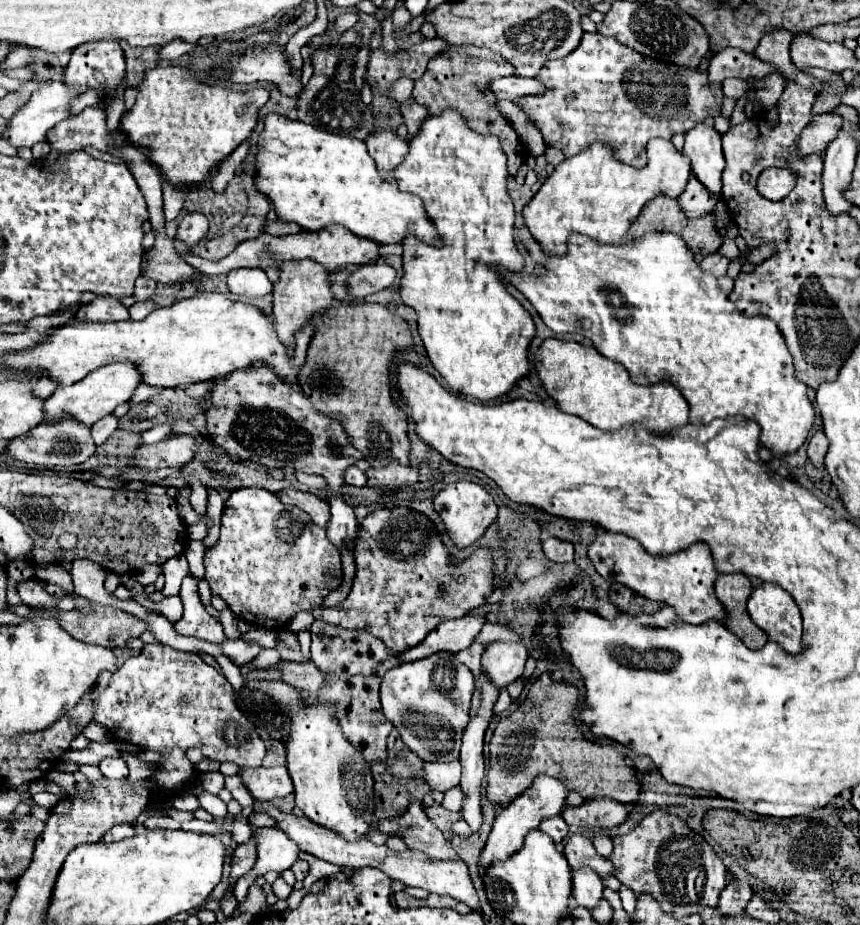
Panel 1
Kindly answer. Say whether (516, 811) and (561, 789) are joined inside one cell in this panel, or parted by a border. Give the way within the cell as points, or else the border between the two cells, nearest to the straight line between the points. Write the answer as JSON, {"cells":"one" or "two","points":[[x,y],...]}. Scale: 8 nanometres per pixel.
{"cells":"one","points":[[517,815]]}

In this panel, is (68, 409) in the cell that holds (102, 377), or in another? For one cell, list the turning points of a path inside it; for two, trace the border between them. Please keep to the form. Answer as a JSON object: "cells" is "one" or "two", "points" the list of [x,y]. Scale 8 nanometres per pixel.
{"cells":"one","points":[[87,395]]}

